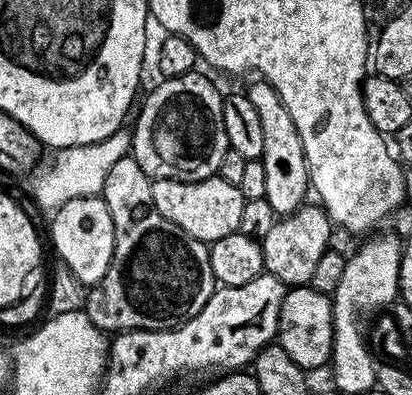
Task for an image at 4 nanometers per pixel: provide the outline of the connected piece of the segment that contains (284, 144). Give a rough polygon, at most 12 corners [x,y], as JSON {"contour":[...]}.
{"contour":[[264,79],[247,94],[263,127],[264,204],[274,214],[306,204],[303,139]]}

